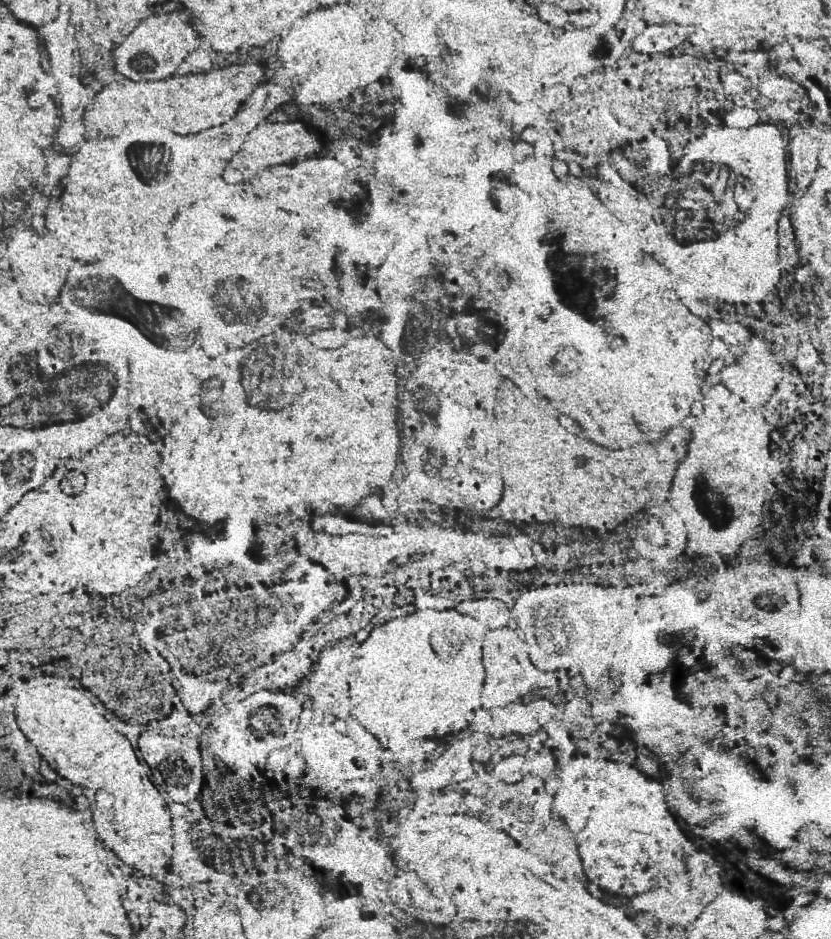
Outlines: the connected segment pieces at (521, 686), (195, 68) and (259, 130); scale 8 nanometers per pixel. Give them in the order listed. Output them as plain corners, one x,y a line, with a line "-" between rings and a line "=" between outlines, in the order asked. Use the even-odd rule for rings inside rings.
511,628
483,632
483,664
485,664
487,680
481,696
487,706
507,706
521,700
533,688
551,688
555,684
555,676
533,670
525,654
523,642
517,638
517,634
=
199,48
193,54
189,54
189,58
185,58
185,62
179,66
177,74
191,74
191,72
205,72
211,68
211,60
207,58
207,54
=
261,122
257,124
245,142
241,144
241,150
233,156
229,166
223,172
223,178
227,184
237,184
237,182
247,182
253,170
261,166
277,166
277,164
293,164
297,160
303,160
315,152
315,138
313,134
299,122
285,122
285,124
271,124
271,122

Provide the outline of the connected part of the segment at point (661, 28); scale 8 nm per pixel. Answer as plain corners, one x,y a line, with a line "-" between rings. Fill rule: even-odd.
651,24
635,40
633,50
639,54
663,54
673,50
685,40
685,26
677,24

